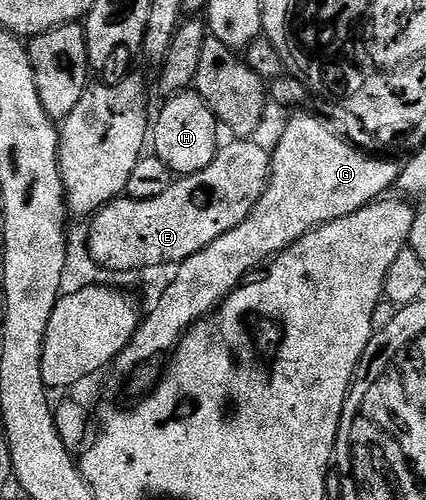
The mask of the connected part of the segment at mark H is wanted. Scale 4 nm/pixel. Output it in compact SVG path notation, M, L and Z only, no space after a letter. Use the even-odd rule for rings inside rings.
M194 89L180 91L165 103L168 104L161 109L157 119L155 116L154 126L150 131L151 146L156 146L153 147L154 154L172 170L173 176L176 177L193 175L206 169L206 165L214 161L216 152L222 146L222 139L216 136L216 127L218 128L216 114Z

